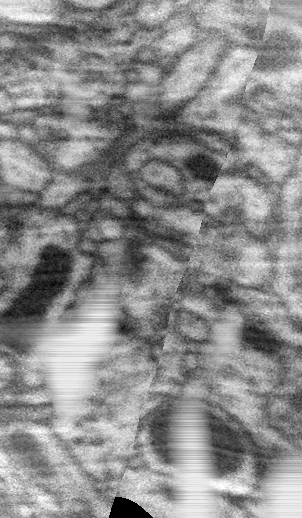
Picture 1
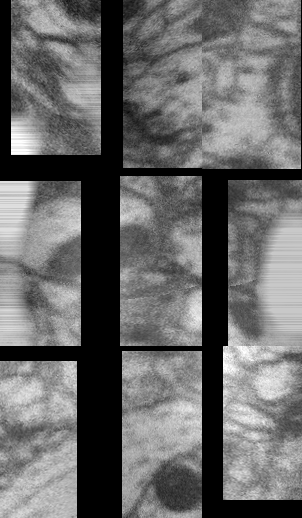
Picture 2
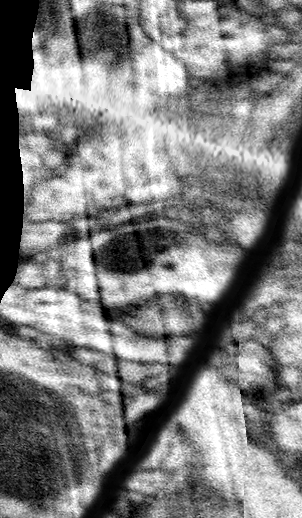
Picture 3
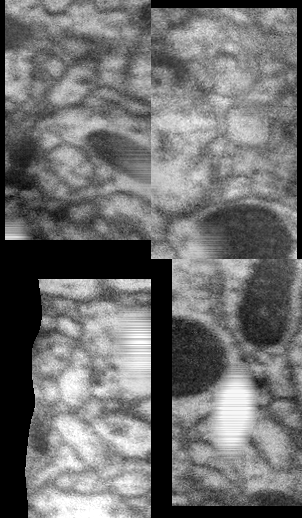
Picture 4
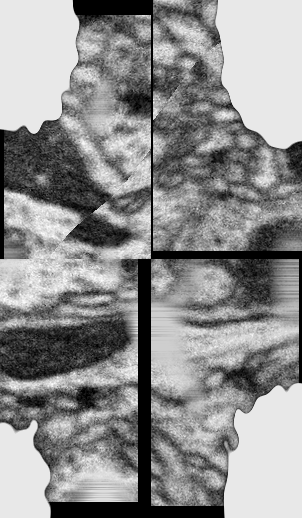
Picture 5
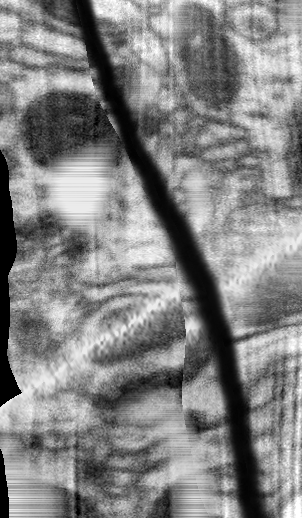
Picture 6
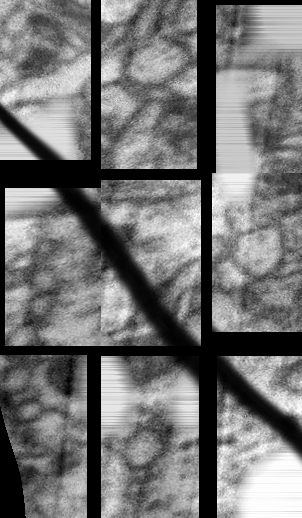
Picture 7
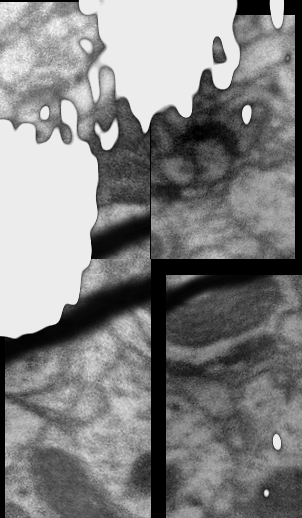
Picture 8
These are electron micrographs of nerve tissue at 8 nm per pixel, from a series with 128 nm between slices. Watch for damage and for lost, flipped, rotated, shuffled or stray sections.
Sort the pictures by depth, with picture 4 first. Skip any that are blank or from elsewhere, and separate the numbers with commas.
4, 1, 7, 8, 5, 6, 3, 2

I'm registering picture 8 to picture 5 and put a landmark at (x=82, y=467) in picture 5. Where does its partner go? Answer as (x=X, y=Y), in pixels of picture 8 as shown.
(x=180, y=433)

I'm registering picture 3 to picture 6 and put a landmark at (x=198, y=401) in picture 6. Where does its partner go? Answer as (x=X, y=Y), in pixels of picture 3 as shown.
(x=189, y=287)

